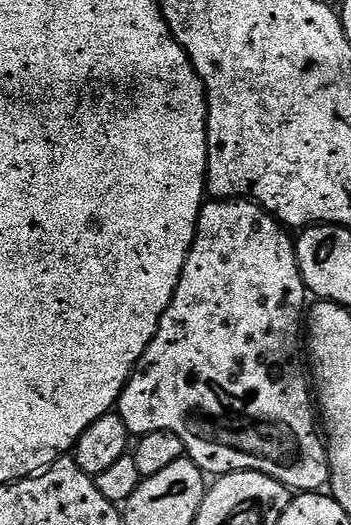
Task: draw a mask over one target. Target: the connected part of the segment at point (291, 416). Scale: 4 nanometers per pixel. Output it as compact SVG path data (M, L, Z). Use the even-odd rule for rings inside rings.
M234 197L232 199L218 199L216 201L209 201L204 204L197 218L197 232L193 238L193 244L189 250L189 256L185 259L183 265L183 273L179 277L179 285L175 289L175 293L171 297L171 305L167 305L167 309L163 313L163 317L159 321L159 329L155 333L155 337L151 341L151 345L147 345L147 349L143 353L143 357L133 368L132 375L125 383L125 388L121 390L121 398L119 400L119 414L121 420L127 425L130 435L142 436L147 433L155 433L156 431L170 431L175 433L175 437L179 437L179 441L183 441L185 446L185 454L200 471L205 472L209 477L220 477L223 475L230 475L233 471L258 471L267 477L271 477L275 481L279 481L283 486L289 488L293 493L317 493L329 486L329 454L325 448L325 439L322 432L319 430L319 415L315 410L315 395L311 390L310 380L307 378L307 371L300 367L299 364L293 360L293 354L297 351L297 346L302 346L303 343L303 316L307 311L307 302L305 303L305 295L307 296L307 288L301 270L297 264L297 248L295 246L295 239L292 234L282 224L278 223L260 203L250 201L244 197Z

